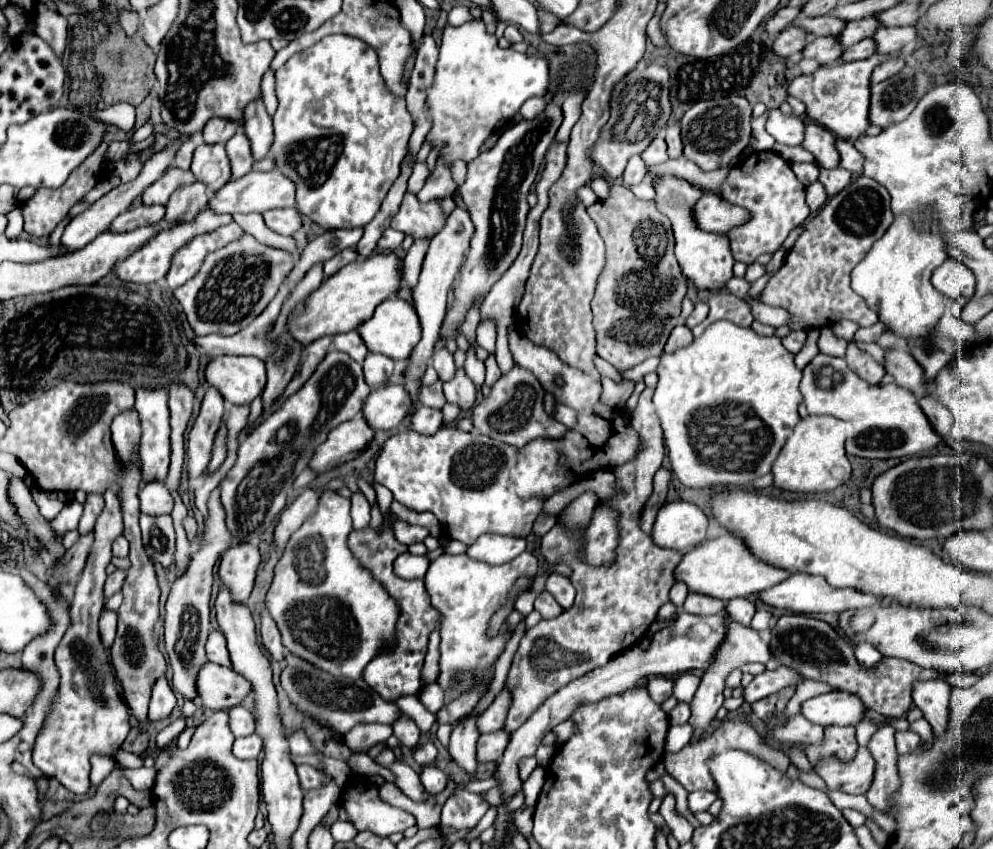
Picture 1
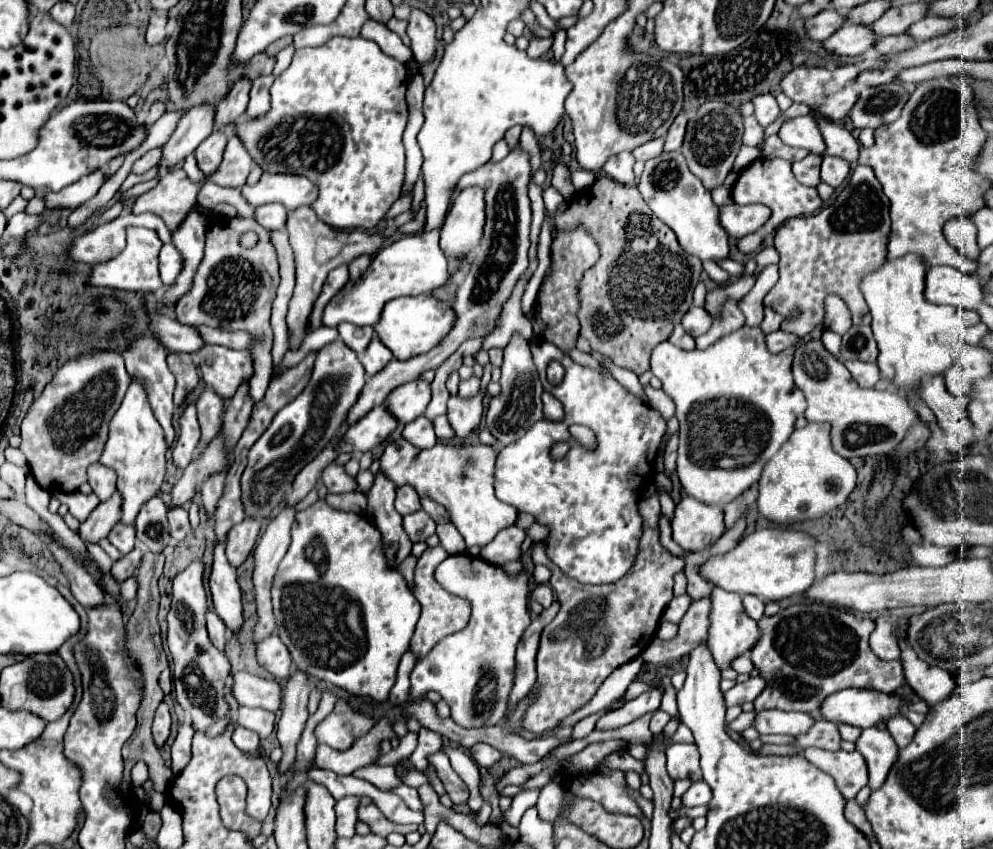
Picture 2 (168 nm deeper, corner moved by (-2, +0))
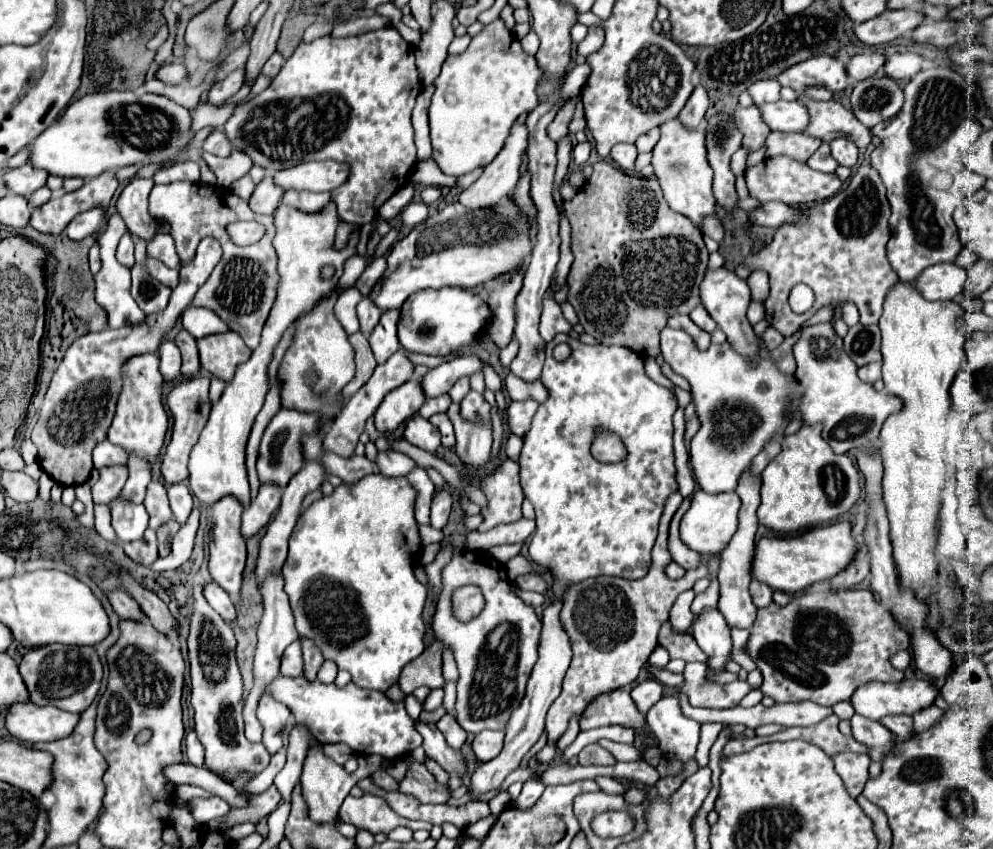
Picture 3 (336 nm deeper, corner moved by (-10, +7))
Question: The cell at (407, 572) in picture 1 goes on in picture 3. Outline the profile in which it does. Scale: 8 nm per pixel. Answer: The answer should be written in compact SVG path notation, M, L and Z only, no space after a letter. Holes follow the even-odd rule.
M368 475L364 477L360 483L356 483L354 487L346 487L344 483L338 485L334 489L332 495L322 497L318 501L314 501L298 519L296 529L290 535L290 549L288 549L288 559L282 567L286 585L284 591L290 597L290 607L294 613L294 625L300 637L312 639L316 643L316 647L322 651L324 659L334 661L338 665L338 669L344 669L352 675L352 681L358 687L364 689L376 689L376 691L386 691L390 685L394 685L400 677L400 671L406 663L410 663L412 659L416 659L422 651L422 635L424 635L424 621L422 621L422 611L426 605L426 589L424 585L420 585L412 573L414 569L414 561L420 549L420 537L418 537L418 523L414 519L414 497L416 493L410 489L410 483L406 479L388 479L384 475Z

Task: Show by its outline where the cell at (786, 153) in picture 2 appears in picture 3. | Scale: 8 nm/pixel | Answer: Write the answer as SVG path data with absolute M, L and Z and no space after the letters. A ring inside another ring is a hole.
M772 131L766 139L766 155L774 157L774 155L788 155L796 161L806 163L808 157L822 145L820 139L800 133L800 135L792 135L792 133L780 133L780 131Z

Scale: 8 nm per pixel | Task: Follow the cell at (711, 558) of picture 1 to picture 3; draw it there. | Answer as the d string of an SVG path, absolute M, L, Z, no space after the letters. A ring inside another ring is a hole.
M848 521L814 527L800 535L766 535L756 543L756 555L750 565L752 579L766 583L774 591L784 593L800 593L810 585L834 577L842 571L852 555L856 553L856 539L852 535L852 527Z

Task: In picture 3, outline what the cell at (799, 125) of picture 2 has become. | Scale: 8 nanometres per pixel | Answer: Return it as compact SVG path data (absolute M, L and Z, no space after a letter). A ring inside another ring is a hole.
M776 101L776 103L766 103L760 107L764 121L772 131L786 131L786 133L804 133L810 115L808 109L800 101Z

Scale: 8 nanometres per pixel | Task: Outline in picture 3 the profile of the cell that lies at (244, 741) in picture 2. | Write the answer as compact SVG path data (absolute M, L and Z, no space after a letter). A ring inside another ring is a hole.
M280 571L268 575L260 587L260 593L264 597L264 615L262 621L258 625L258 647L256 647L256 657L254 657L254 687L250 691L250 695L246 697L244 703L244 725L246 725L246 737L252 743L262 741L262 725L256 719L256 703L260 699L260 695L264 693L264 687L276 677L278 667L280 667L280 657L284 653L284 649L298 639L294 623L292 623L292 611L290 611L290 603L288 603L288 595L284 593L284 575Z

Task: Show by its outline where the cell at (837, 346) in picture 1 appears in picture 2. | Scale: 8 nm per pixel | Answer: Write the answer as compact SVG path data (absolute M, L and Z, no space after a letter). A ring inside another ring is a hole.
M824 330L824 334L822 334L822 344L824 344L834 356L840 354L840 336L838 336L836 332Z

